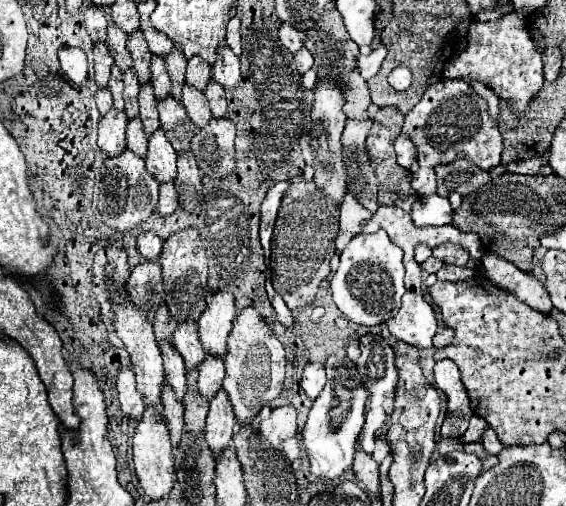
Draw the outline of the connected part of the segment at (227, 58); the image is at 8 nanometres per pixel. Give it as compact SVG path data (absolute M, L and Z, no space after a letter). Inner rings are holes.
M220 44L220 52L218 52L218 60L212 66L212 78L222 86L222 88L230 88L234 90L238 86L238 82L242 80L240 76L240 60L238 56L228 48L228 44Z

